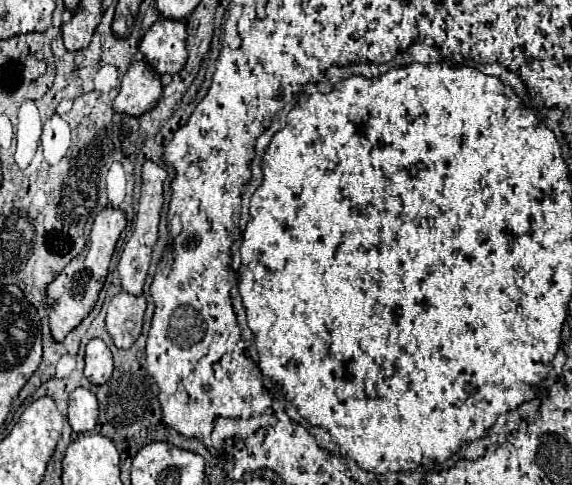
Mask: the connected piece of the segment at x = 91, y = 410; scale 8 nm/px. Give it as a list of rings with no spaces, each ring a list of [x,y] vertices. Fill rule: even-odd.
[[[78,387],[70,393],[68,399],[68,423],[74,433],[90,433],[98,421],[98,403],[96,395],[84,387]]]

